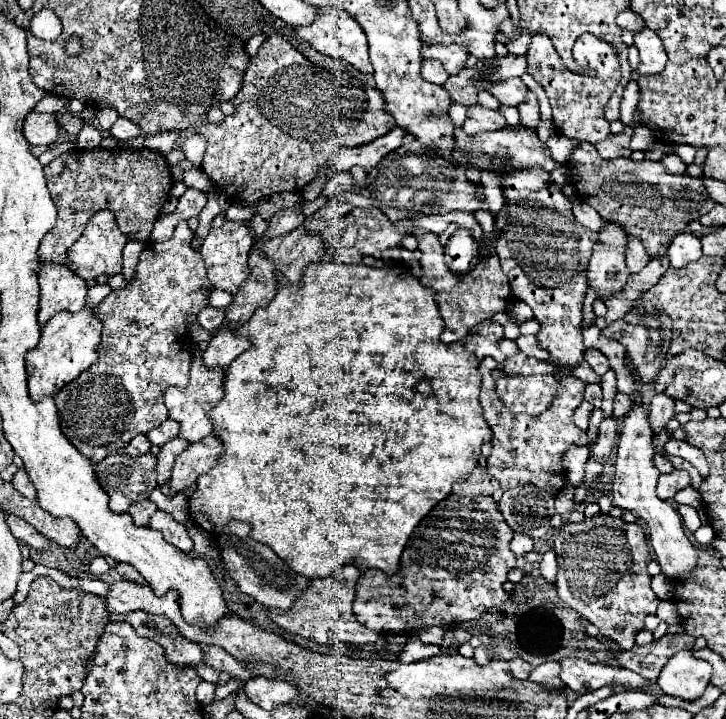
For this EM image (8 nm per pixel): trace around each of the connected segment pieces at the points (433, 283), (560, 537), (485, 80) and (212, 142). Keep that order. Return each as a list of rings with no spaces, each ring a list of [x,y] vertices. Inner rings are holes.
[[[415,226],[411,234],[417,238],[421,250],[421,268],[423,268],[421,284],[435,290],[435,302],[445,322],[441,342],[445,344],[459,342],[471,332],[473,326],[477,326],[487,318],[493,318],[493,314],[499,310],[507,310],[511,288],[509,288],[509,278],[503,274],[497,256],[491,256],[485,264],[477,264],[477,268],[465,276],[455,276],[443,262],[443,246],[435,234],[419,226]]]
[[[597,514],[579,524],[565,524],[555,534],[553,550],[559,564],[555,582],[559,598],[597,626],[601,636],[615,640],[623,650],[633,648],[635,634],[645,628],[645,616],[655,614],[659,604],[647,574],[651,552],[643,528],[609,514]]]
[[[495,56],[491,60],[477,62],[475,68],[463,68],[461,74],[449,76],[449,80],[445,82],[445,90],[449,92],[451,100],[463,106],[477,104],[477,90],[487,90],[491,80],[497,82],[497,64],[499,58]]]
[[[281,36],[267,38],[257,56],[249,60],[243,86],[233,98],[233,104],[235,112],[231,116],[225,116],[219,124],[203,122],[195,132],[207,140],[201,164],[203,172],[213,180],[213,184],[225,190],[231,200],[249,204],[277,192],[301,192],[317,176],[317,168],[329,164],[337,148],[369,144],[395,126],[393,118],[383,112],[383,96],[379,90],[363,86],[347,72],[331,72],[313,66]]]

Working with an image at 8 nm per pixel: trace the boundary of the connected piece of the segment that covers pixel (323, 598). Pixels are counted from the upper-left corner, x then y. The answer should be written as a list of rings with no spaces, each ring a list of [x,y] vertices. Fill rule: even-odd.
[[[343,564],[341,568],[337,568],[327,578],[313,578],[309,582],[309,588],[303,590],[297,596],[291,610],[287,610],[287,612],[267,610],[271,622],[277,624],[279,628],[291,632],[291,634],[313,640],[317,644],[331,644],[335,640],[351,642],[351,644],[375,642],[379,638],[379,634],[365,628],[361,622],[357,622],[357,618],[355,618],[355,614],[351,610],[353,598],[355,598],[355,584],[359,580],[359,574],[361,574],[361,570],[355,564]]]

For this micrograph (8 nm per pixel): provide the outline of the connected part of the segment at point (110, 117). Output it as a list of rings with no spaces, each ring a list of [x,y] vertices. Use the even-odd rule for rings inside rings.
[[[101,108],[101,110],[97,110],[95,116],[97,116],[97,120],[99,120],[99,124],[101,124],[103,130],[109,130],[113,126],[113,122],[119,118],[119,114],[117,114],[115,108]]]

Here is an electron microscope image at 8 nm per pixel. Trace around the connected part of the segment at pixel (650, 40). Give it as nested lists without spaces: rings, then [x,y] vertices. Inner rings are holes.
[[[645,28],[635,34],[635,46],[639,50],[639,74],[659,74],[667,64],[663,42],[653,30]]]

